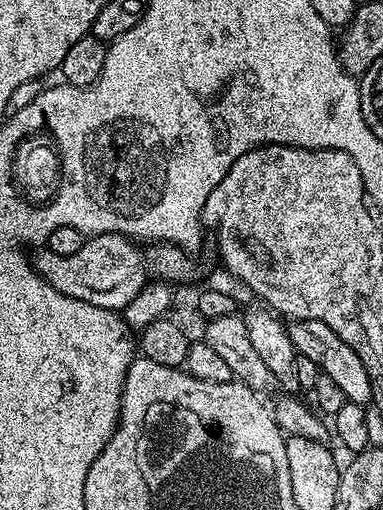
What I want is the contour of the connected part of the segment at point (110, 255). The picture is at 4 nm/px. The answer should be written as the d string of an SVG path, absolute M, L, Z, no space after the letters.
M117 233L92 235L69 257L39 249L33 255L33 266L37 274L53 289L85 301L89 305L103 307L107 311L122 312L138 295L144 294L147 278L156 275L167 283L187 283L195 275L195 263L186 255L182 246L175 243L156 243L144 248L134 239Z

